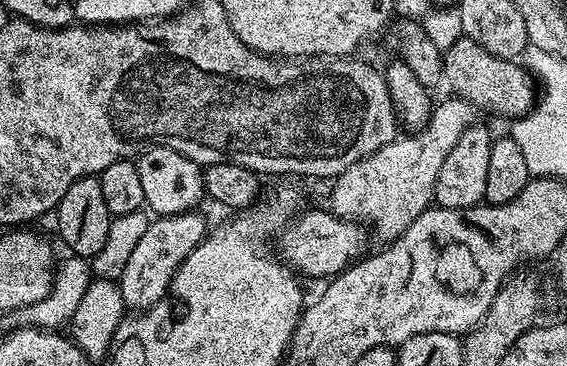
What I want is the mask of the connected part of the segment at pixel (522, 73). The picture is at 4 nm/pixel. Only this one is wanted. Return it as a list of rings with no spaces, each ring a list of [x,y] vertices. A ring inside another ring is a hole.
[[[460,38],[448,51],[443,52],[444,79],[452,86],[451,94],[471,103],[477,109],[489,111],[492,115],[501,115],[505,121],[511,121],[528,114],[537,98],[538,87],[523,66],[510,59],[499,59],[490,54],[473,39]]]

